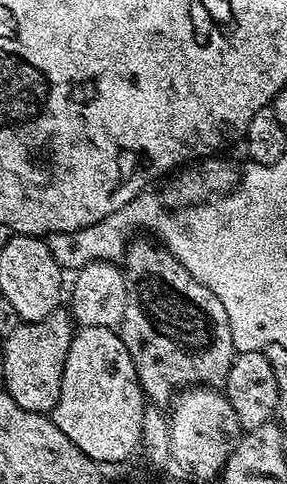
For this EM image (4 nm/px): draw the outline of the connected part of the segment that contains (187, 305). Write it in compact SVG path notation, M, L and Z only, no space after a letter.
M147 236L139 237L143 238L136 237L126 247L121 259L127 275L127 299L123 324L117 331L132 356L140 388L152 403L170 403L188 388L222 387L237 353L229 332L229 316L225 316L225 307L205 284L197 284L197 280L189 276L187 269L167 251L166 246Z

